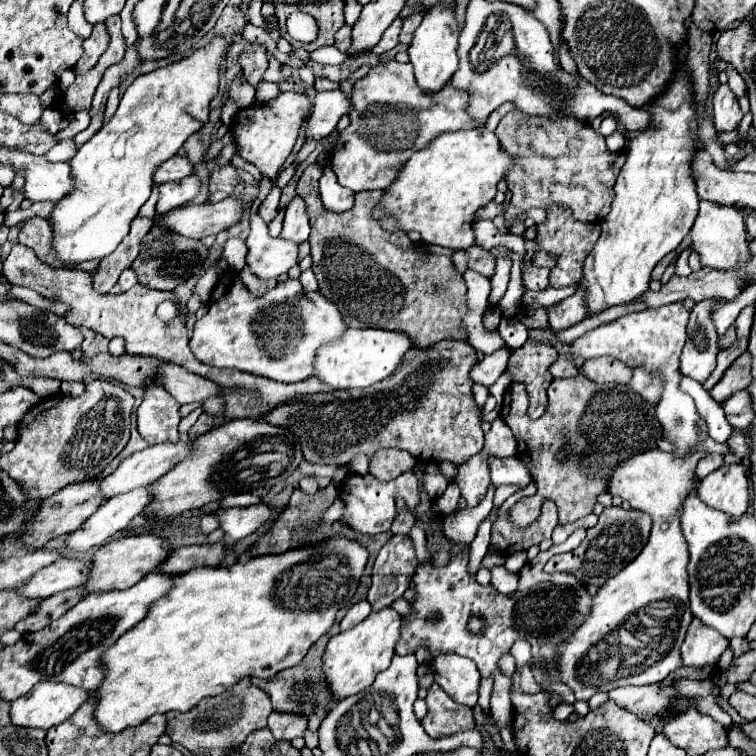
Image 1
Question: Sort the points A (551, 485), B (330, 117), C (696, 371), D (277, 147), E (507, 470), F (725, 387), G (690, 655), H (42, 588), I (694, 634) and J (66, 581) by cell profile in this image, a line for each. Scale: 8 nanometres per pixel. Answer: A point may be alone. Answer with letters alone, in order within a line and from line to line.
A
B
C
D
E
F
G I
H J

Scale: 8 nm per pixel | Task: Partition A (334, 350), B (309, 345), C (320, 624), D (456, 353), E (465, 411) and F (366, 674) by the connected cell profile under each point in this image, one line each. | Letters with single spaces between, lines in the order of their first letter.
A
B
C
D E
F

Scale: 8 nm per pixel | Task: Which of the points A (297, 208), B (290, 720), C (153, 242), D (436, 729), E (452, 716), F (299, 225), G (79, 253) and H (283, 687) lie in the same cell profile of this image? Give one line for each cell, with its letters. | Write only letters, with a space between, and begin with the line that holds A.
A F
B
C
D E
G
H

